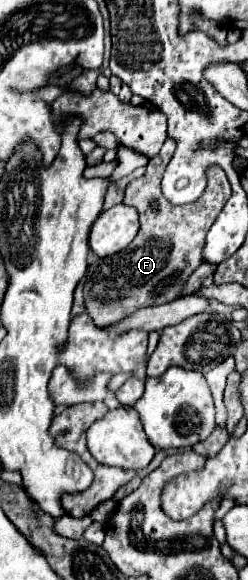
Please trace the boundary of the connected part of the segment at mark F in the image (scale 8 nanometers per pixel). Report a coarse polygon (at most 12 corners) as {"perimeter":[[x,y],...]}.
{"perimeter":[[166,138],[124,204],[140,232],[92,260],[86,310],[106,328],[182,296],[230,198],[220,166],[204,194],[172,206],[160,190]]}

